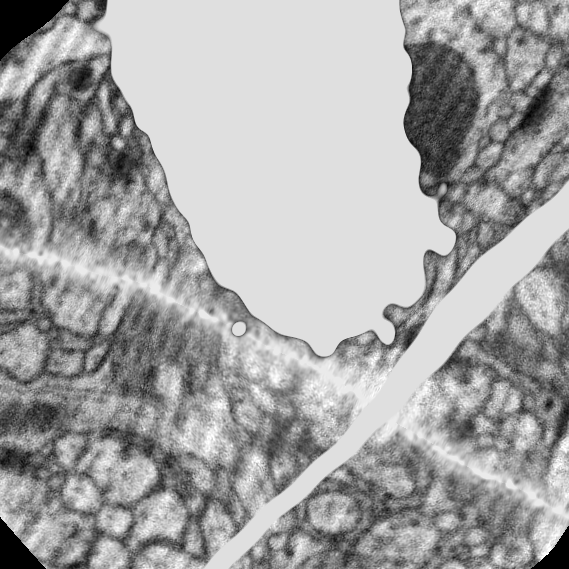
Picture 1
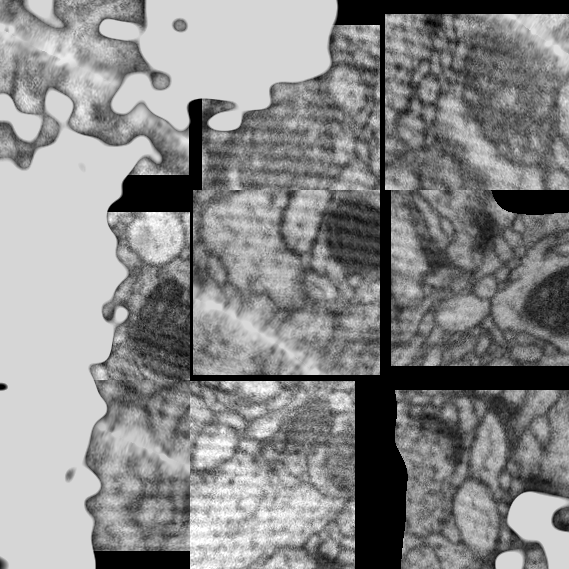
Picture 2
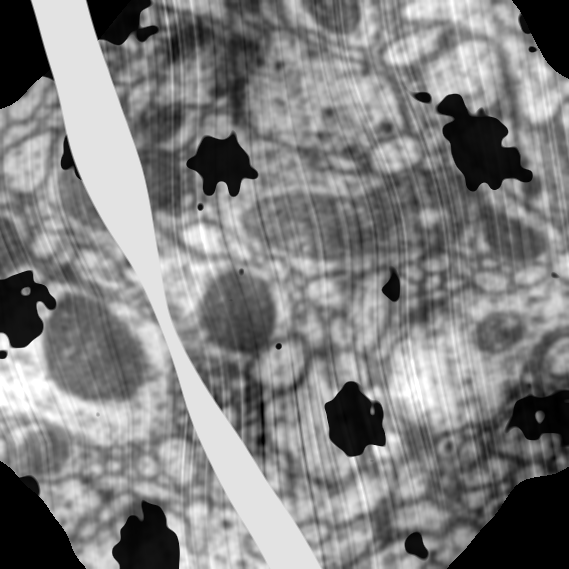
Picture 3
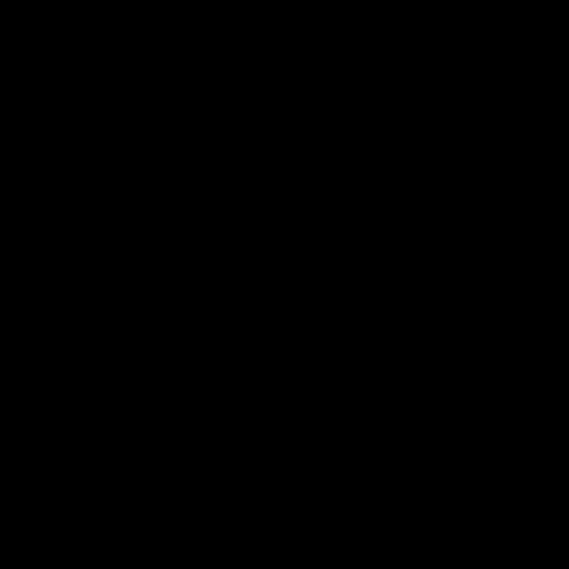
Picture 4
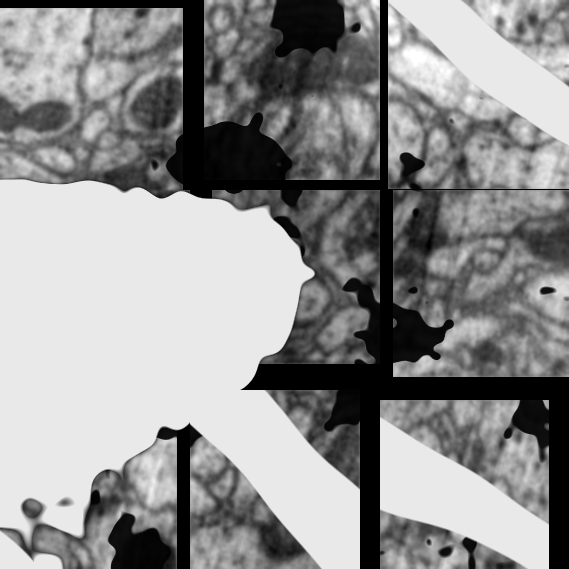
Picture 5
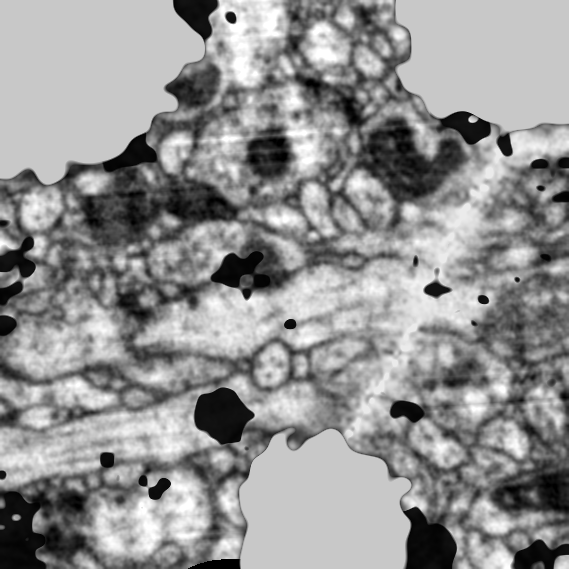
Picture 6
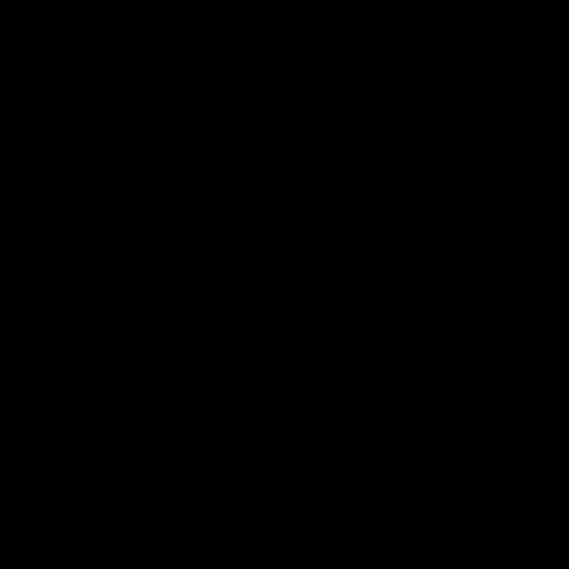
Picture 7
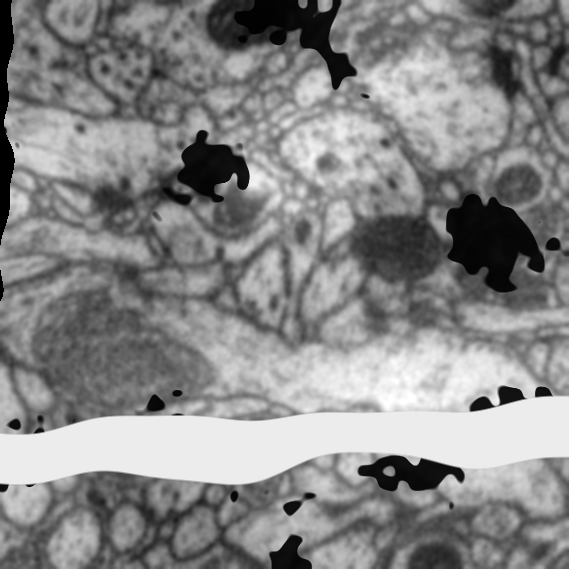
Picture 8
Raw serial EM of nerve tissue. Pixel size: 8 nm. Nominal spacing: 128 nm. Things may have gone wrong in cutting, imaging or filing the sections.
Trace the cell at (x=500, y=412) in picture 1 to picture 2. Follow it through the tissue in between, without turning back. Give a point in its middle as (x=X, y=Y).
(x=163, y=412)

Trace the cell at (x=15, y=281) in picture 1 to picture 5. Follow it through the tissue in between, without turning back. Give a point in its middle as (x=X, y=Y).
(x=439, y=157)

